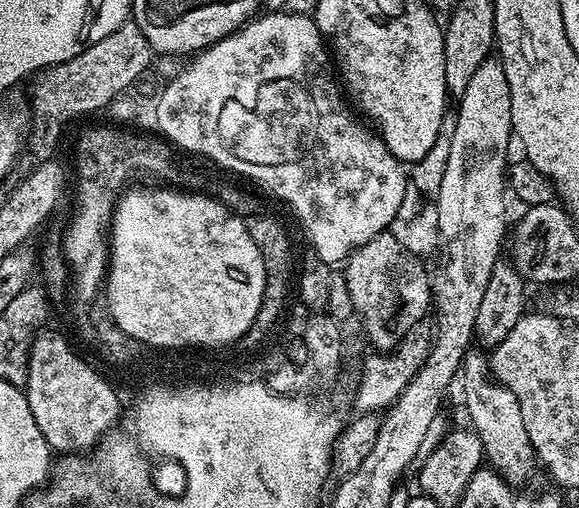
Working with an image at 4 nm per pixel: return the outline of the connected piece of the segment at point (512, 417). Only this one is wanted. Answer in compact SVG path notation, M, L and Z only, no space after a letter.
M475 353L464 356L462 364L462 379L464 375L464 407L472 418L471 430L478 433L484 446L484 458L487 466L497 471L509 485L520 485L532 475L532 470L538 467L536 452L526 433L526 425L522 421L522 409L518 405L518 397L510 388L489 377L490 363Z

